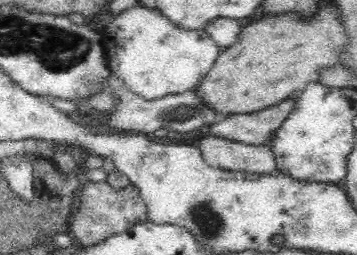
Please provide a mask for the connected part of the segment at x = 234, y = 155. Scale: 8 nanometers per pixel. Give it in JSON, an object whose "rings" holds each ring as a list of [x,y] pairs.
{"rings":[[[209,135],[201,140],[201,144],[196,145],[205,162],[213,168],[257,174],[273,174],[277,170],[275,154],[269,143],[245,145]]]}

